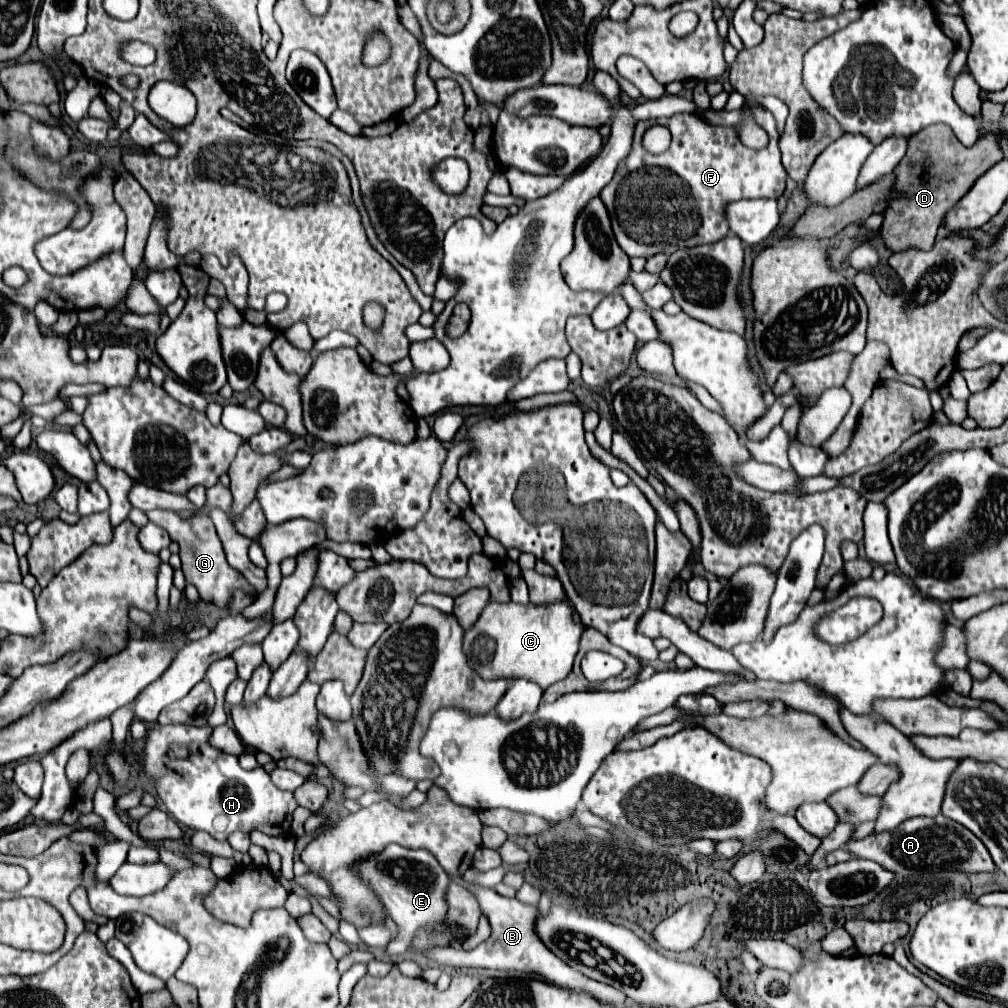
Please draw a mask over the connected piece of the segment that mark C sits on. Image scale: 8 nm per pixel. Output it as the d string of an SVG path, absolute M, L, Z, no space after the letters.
M565 600L541 606L531 602L489 602L485 612L481 612L481 620L477 620L477 626L465 632L463 648L469 664L481 678L529 678L545 690L571 672L581 634L583 624L573 620L573 608Z

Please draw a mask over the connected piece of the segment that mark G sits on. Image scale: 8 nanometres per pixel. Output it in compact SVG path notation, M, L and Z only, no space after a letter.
M151 510L151 512L147 512L147 518L151 522L155 522L157 526L165 528L169 532L171 540L179 542L179 546L181 546L179 556L181 556L181 562L183 562L185 580L191 582L199 590L199 596L205 602L225 604L225 600L229 600L229 592L233 592L233 588L249 588L249 582L235 568L229 566L229 562L225 558L225 552L223 552L223 546L221 546L221 540L215 532L215 526L205 512L197 514L195 518L181 520L171 510Z

